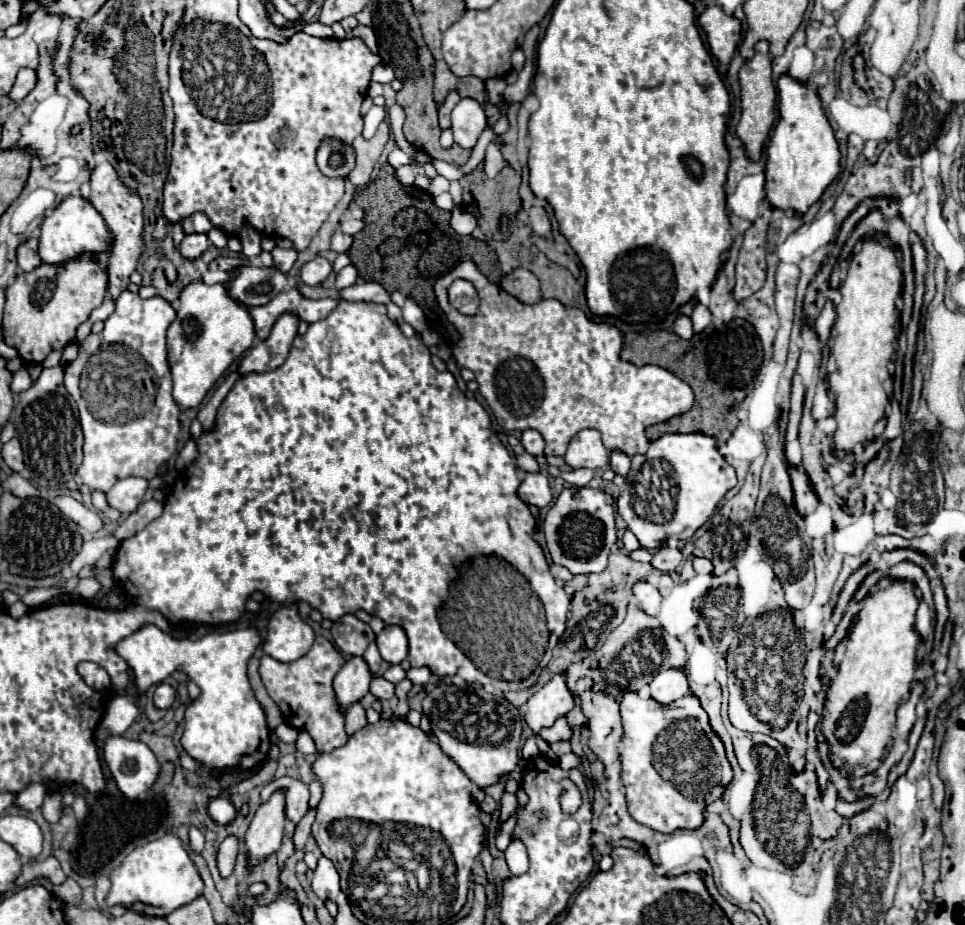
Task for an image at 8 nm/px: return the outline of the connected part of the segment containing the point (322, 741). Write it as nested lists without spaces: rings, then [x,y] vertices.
[[[317,636],[313,648],[295,662],[283,664],[271,656],[261,658],[259,676],[269,696],[283,712],[285,722],[297,730],[309,732],[319,752],[331,752],[339,746],[345,746],[349,740],[349,734],[345,732],[345,714],[341,712],[333,692],[333,678],[343,664],[345,660],[341,652],[323,636]]]

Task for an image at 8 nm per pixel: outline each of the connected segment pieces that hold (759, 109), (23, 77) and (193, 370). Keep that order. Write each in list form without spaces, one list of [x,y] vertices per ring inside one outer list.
[[[757,42],[755,46],[755,56],[745,64],[747,70],[739,70],[739,84],[741,84],[741,120],[737,124],[737,136],[745,144],[749,160],[757,162],[763,154],[765,140],[769,136],[769,130],[775,120],[775,86],[771,80],[771,54],[769,54],[769,44],[767,42]]]
[[[25,68],[17,74],[17,82],[15,82],[15,88],[9,92],[9,96],[13,100],[23,100],[31,90],[37,84],[37,70],[33,68]]]
[[[189,284],[179,296],[177,318],[167,330],[167,362],[177,406],[197,408],[223,372],[253,346],[253,340],[255,328],[249,312],[227,296],[223,284]]]

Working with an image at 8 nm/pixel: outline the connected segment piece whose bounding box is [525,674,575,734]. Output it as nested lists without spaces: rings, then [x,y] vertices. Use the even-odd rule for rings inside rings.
[[[555,674],[527,700],[525,722],[537,734],[543,726],[551,726],[555,718],[565,716],[573,706],[573,694],[567,690],[565,678],[561,674]]]

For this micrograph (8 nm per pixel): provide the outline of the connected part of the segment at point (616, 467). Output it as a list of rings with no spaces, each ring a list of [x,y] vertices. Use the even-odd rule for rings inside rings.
[[[611,452],[611,470],[615,474],[625,476],[629,472],[629,468],[631,468],[631,458],[627,454],[623,454],[623,452]]]

